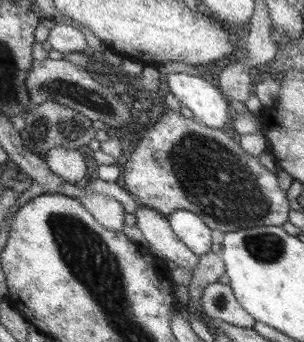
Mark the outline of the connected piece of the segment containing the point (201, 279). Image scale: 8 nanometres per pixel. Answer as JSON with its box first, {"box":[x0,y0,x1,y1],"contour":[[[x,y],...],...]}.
{"box":[188,252,226,305],"contour":[[[209,252],[200,256],[200,263],[193,273],[193,279],[188,286],[188,295],[195,305],[195,303],[201,302],[203,291],[210,284],[218,282],[219,278],[226,274],[220,253]]]}

